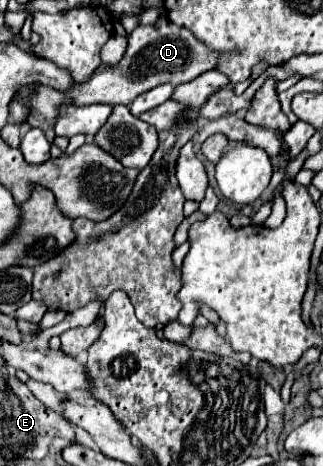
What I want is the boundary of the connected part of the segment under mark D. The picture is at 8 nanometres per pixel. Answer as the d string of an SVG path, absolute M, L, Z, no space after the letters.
M137 27L131 33L131 41L123 59L115 65L101 65L87 81L75 83L77 87L89 87L89 93L95 93L95 103L109 105L129 105L137 95L153 89L161 83L181 85L201 73L215 67L215 55L209 47L203 47L195 35L181 35L177 27Z

